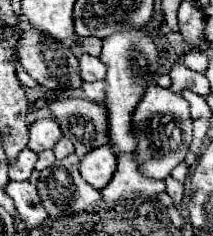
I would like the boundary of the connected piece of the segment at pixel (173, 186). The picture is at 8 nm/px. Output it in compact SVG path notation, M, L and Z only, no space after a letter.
M167 176L165 182L167 182L167 194L173 198L175 204L179 204L183 198L183 184L177 182L173 176Z

